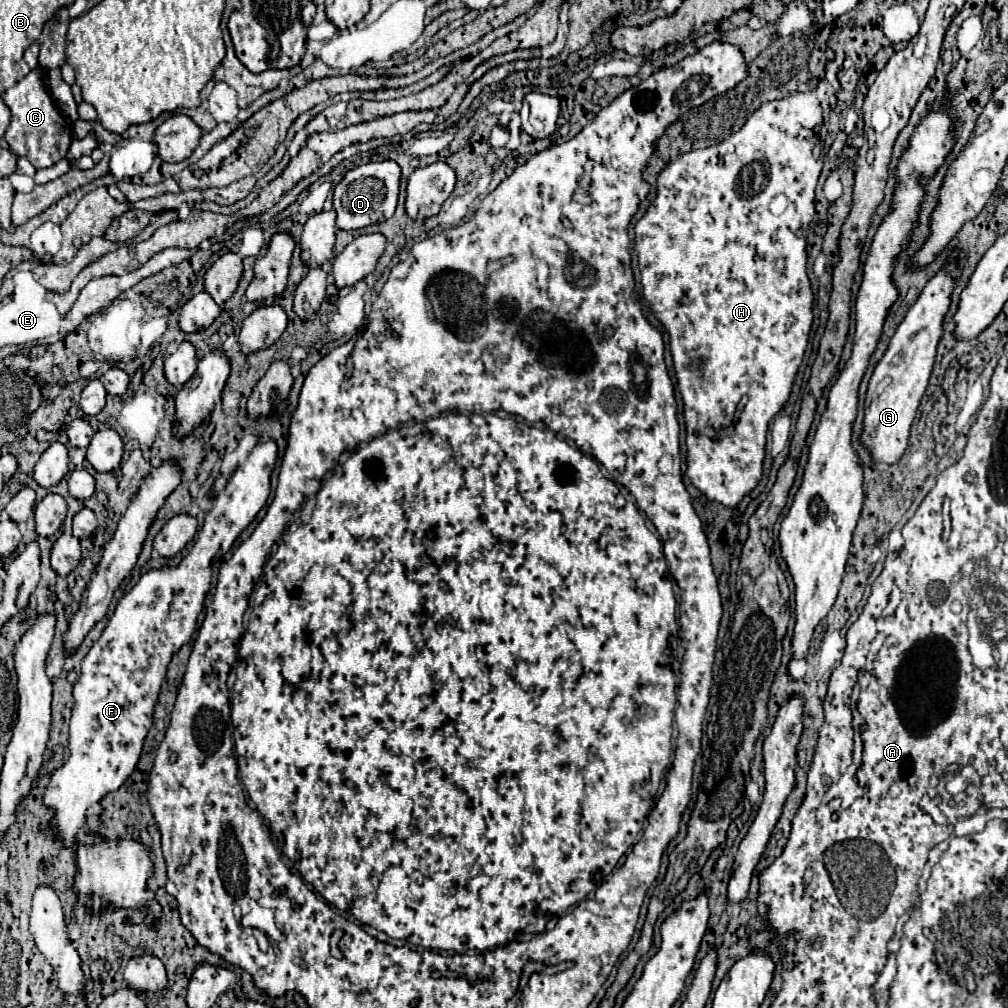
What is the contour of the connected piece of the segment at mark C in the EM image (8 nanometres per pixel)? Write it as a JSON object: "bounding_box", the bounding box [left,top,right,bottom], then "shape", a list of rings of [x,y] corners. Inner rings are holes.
{"bounding_box":[3,67,73,169],"shape":[[[37,67],[29,75],[25,75],[19,83],[15,83],[11,89],[3,93],[5,105],[11,109],[11,125],[5,131],[5,141],[9,143],[9,149],[17,157],[29,159],[29,163],[35,169],[53,167],[61,161],[61,157],[67,155],[69,145],[73,141],[73,131],[53,105],[45,85],[43,85],[43,71]]]}

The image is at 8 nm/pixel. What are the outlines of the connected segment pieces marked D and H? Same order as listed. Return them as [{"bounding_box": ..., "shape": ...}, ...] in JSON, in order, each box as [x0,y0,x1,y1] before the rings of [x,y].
[{"bounding_box":[333,159,401,231],"shape":[[[391,159],[371,161],[367,165],[355,167],[349,173],[345,173],[341,183],[333,191],[333,207],[337,211],[337,227],[351,231],[351,229],[361,229],[361,227],[373,225],[377,221],[389,219],[397,207],[399,179],[401,179],[401,169]]]},{"bounding_box":[635,91,823,507],"shape":[[[815,91],[789,93],[783,99],[763,103],[737,133],[729,139],[711,145],[707,149],[697,149],[679,155],[657,175],[657,197],[647,207],[645,215],[635,225],[635,251],[639,255],[643,297],[649,303],[653,315],[667,329],[671,339],[671,353],[677,373],[677,387],[683,397],[685,431],[687,431],[687,477],[691,483],[715,503],[725,507],[737,507],[745,495],[749,495],[763,477],[765,459],[765,439],[769,431],[769,421],[785,407],[793,379],[803,361],[809,331],[813,325],[813,291],[807,277],[807,231],[815,217],[815,187],[823,167],[821,155],[813,155],[819,141],[817,129],[823,125],[823,109]]]}]

